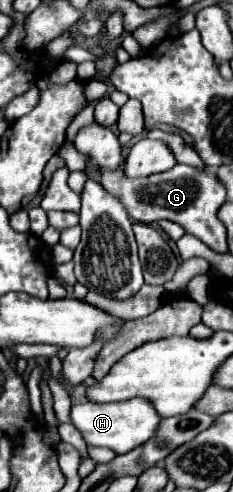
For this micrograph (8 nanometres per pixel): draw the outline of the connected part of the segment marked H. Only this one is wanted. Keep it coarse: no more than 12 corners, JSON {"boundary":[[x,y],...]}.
{"boundary":[[142,397],[72,407],[88,445],[116,455],[146,443],[160,425]]}

